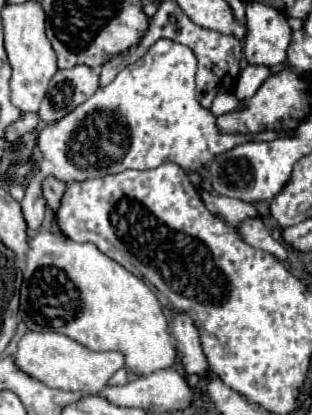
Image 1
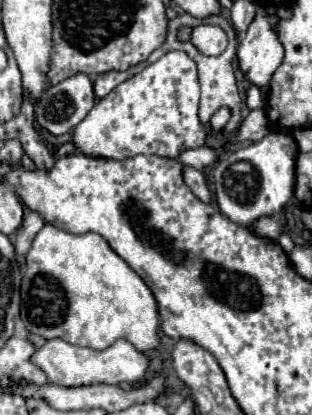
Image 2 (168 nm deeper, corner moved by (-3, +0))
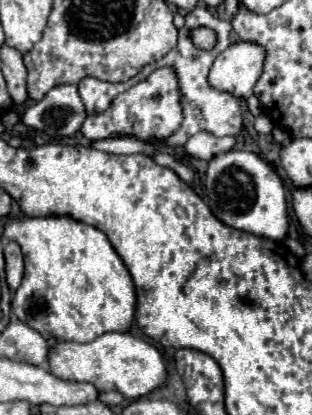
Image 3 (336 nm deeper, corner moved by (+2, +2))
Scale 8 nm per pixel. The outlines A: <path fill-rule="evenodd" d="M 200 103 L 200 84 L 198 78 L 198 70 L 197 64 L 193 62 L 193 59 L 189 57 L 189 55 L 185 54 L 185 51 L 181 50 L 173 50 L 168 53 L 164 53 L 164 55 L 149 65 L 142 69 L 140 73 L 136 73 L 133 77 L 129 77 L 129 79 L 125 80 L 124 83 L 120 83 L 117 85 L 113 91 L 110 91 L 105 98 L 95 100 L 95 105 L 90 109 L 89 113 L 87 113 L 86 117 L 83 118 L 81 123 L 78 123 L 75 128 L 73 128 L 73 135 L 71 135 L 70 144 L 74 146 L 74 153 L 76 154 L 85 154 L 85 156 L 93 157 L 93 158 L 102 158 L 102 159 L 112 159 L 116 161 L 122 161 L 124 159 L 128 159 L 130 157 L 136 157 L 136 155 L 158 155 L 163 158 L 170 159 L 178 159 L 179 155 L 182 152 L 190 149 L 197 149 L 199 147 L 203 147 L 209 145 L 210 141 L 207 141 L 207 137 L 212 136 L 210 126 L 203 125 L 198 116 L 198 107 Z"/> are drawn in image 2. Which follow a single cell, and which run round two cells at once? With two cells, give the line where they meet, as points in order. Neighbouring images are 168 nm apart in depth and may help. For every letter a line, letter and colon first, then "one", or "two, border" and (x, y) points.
A: one

